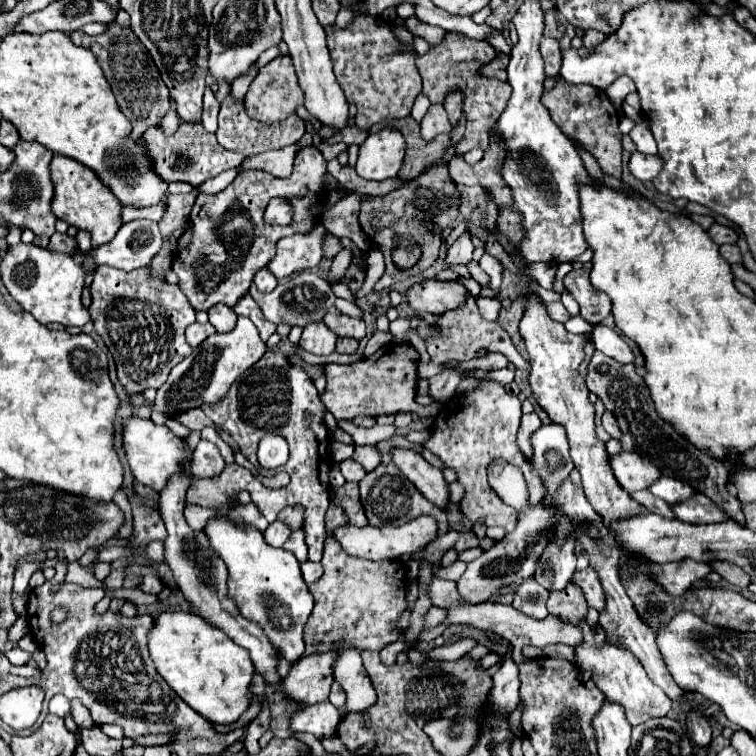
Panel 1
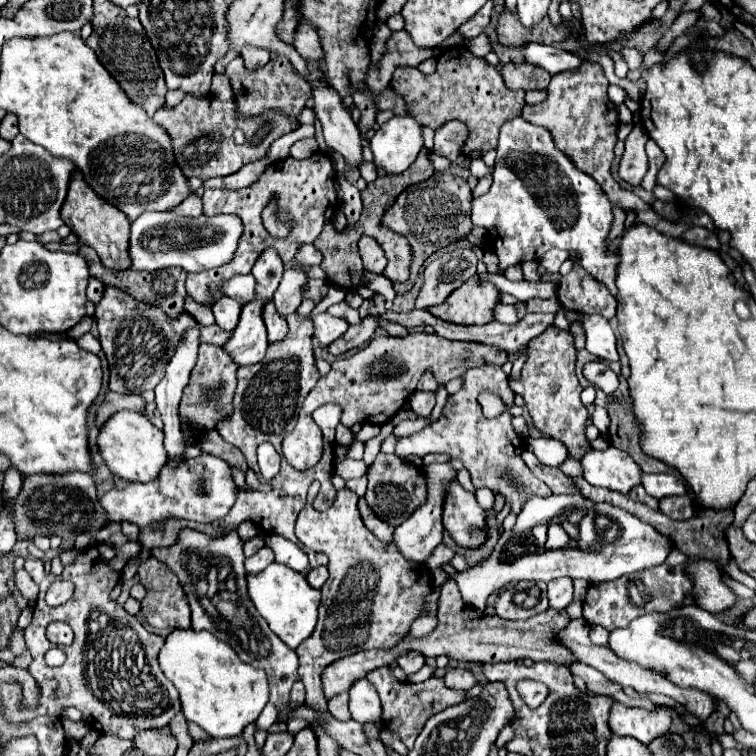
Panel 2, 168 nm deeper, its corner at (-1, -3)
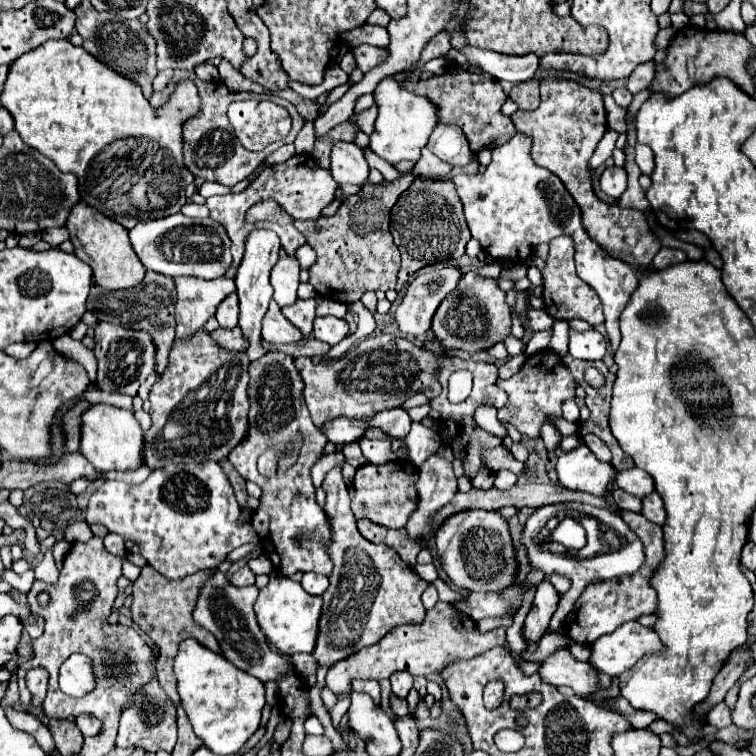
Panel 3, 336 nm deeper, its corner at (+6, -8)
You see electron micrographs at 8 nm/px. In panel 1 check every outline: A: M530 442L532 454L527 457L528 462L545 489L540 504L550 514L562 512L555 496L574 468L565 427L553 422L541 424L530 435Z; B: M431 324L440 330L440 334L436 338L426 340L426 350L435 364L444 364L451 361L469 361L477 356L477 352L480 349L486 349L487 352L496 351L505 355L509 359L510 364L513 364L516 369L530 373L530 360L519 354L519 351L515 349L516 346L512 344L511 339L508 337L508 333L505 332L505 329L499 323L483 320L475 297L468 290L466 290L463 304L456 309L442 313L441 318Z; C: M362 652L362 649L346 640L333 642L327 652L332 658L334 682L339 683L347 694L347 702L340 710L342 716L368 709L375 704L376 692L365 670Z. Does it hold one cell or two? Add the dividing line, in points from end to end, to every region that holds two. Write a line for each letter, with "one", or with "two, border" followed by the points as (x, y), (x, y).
A: one
B: one
C: one

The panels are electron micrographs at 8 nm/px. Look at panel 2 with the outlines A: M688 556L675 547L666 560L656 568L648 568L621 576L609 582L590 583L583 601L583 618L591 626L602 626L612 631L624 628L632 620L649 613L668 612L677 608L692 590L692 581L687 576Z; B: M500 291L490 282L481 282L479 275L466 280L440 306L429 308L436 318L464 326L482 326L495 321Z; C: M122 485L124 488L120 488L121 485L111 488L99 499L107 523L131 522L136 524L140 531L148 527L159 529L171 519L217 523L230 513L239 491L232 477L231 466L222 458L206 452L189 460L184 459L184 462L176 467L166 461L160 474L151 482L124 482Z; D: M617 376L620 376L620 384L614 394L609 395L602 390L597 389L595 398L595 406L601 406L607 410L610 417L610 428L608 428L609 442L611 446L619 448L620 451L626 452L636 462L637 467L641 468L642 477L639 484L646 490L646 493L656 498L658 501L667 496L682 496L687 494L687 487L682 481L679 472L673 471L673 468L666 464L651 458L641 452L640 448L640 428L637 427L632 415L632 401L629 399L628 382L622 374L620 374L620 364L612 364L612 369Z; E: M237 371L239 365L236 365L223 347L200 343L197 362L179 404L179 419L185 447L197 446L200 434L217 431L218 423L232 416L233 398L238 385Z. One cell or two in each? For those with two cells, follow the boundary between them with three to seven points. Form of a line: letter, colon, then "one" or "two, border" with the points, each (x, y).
A: one
B: one
C: one
D: two, border (643, 473), (673, 473), (680, 479)
E: one

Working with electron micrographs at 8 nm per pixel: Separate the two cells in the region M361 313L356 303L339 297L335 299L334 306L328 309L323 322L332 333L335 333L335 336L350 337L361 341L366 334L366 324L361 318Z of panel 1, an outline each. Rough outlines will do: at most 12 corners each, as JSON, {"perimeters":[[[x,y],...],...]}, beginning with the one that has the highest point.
{"perimeters":[[[339,297],[334,306],[349,317],[362,317],[356,303]],[[328,309],[323,322],[337,337],[361,341],[366,334],[362,318]]]}

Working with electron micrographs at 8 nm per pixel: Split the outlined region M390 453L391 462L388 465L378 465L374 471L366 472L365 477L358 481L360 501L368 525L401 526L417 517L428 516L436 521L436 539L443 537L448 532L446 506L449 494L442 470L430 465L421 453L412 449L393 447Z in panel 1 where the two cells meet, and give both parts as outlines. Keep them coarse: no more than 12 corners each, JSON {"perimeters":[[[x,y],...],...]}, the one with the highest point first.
{"perimeters":[[[393,447],[392,464],[434,505],[446,510],[442,470],[421,453]],[[392,462],[358,487],[368,525],[417,517],[448,532],[446,510],[426,499]]]}

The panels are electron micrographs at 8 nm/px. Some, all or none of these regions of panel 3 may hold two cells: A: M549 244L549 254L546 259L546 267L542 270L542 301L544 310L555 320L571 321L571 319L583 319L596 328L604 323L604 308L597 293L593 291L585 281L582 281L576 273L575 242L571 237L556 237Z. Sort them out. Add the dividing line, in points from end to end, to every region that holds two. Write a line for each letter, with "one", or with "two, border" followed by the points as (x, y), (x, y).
A: one

